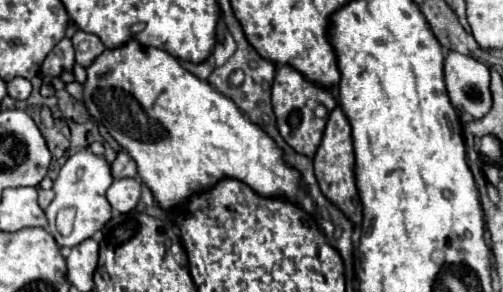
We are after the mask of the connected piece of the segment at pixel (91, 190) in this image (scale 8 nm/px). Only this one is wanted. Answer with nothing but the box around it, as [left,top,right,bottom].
[46,148,112,246]

